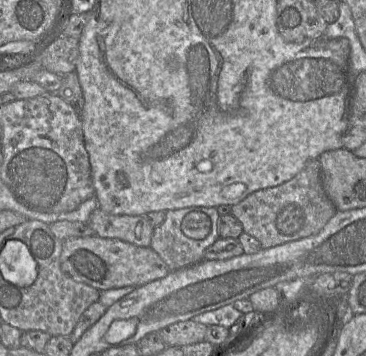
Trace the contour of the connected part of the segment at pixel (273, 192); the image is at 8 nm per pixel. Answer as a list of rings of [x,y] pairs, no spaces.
[[[319,159],[309,160],[291,180],[255,191],[231,208],[231,214],[240,221],[243,232],[256,238],[262,249],[315,235],[336,212],[323,188]]]

